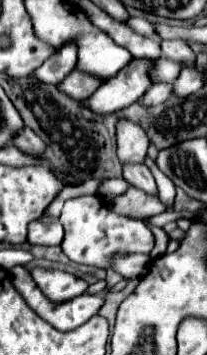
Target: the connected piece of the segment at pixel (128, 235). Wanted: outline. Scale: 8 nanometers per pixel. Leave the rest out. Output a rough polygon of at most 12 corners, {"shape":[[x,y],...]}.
{"shape":[[97,195],[61,211],[63,253],[109,269],[115,253],[149,255],[143,221],[111,211]]}

